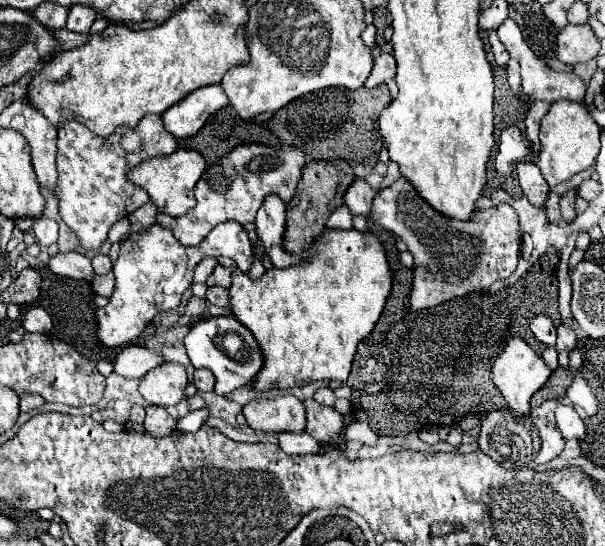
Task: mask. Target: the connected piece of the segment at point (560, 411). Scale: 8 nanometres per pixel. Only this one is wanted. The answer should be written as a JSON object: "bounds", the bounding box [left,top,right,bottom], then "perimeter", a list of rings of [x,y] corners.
{"bounds":[554,402,586,440],"perimeter":[[[560,402],[554,412],[556,412],[556,424],[558,424],[558,428],[560,428],[560,432],[562,432],[562,436],[566,440],[584,438],[584,434],[586,434],[584,422],[582,422],[582,418],[576,414],[576,410],[570,404]]]}

